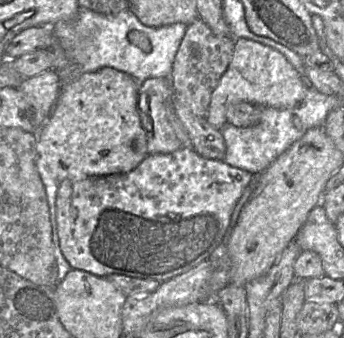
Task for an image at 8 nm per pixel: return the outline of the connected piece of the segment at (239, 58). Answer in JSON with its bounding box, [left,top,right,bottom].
[207,38,309,130]

